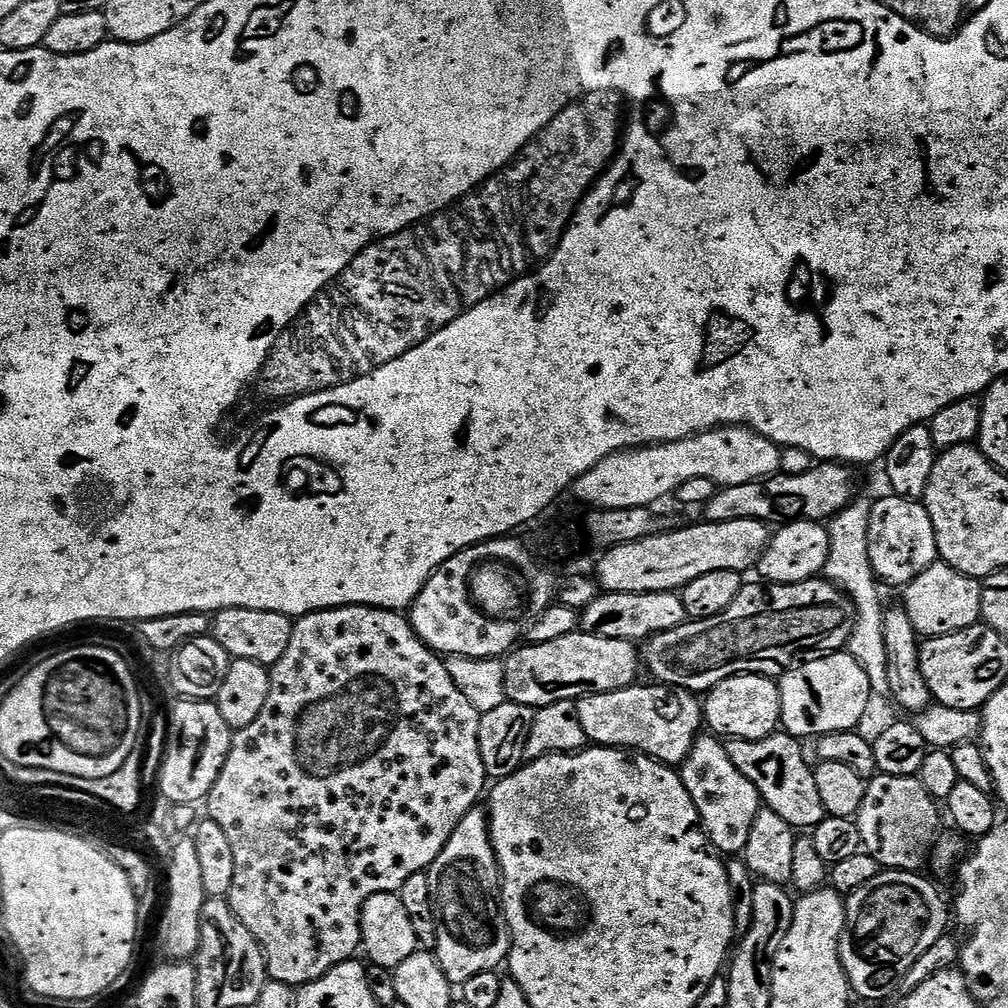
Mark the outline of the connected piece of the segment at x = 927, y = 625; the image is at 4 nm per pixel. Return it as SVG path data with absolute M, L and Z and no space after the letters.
M937 562L914 577L903 589L902 607L910 614L910 622L914 622L914 630L921 637L954 634L958 630L966 630L981 623L981 587L981 581L977 577L967 576L946 563Z

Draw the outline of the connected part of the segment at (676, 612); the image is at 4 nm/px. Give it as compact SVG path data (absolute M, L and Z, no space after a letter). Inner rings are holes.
M604 592L596 596L594 602L590 602L590 606L586 606L578 616L578 624L583 631L602 638L618 638L633 642L647 642L653 636L666 630L674 630L688 621L686 606L682 606L679 592Z

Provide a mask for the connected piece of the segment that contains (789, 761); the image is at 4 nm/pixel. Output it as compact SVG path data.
M777 730L772 735L761 740L729 739L726 747L730 754L730 762L754 782L760 792L760 799L774 814L786 818L790 826L797 830L816 828L825 818L822 798L818 795L818 786L814 786L814 768L804 757L800 749L801 741L789 736L783 730Z

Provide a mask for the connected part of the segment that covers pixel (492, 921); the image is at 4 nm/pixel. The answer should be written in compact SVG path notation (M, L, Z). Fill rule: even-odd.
M483 807L472 808L458 822L427 873L432 913L438 921L434 955L448 981L463 986L474 974L497 971L512 950L512 936L500 902L500 863L492 845L489 814Z

